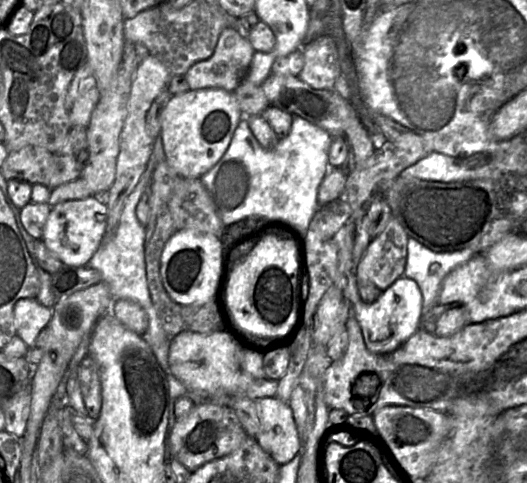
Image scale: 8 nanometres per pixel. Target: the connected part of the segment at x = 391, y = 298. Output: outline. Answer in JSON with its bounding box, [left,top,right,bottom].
[341,274,423,354]

